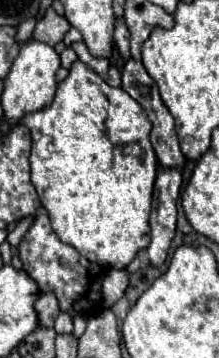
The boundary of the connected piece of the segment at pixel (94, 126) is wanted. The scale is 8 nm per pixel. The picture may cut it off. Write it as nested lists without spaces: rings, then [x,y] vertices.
[[[77,60],[69,76],[57,84],[51,106],[22,119],[19,124],[25,124],[33,136],[31,182],[49,212],[59,240],[77,248],[91,262],[107,268],[125,268],[139,250],[149,246],[151,194],[157,176],[157,158],[149,140],[151,122],[143,108],[123,88],[109,86],[97,72]]]

